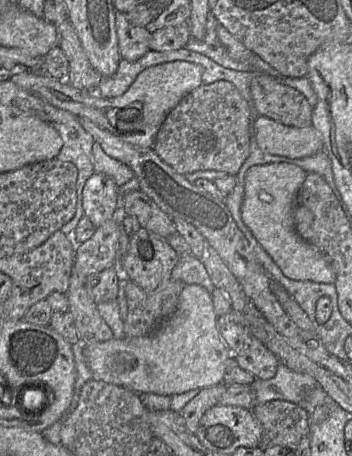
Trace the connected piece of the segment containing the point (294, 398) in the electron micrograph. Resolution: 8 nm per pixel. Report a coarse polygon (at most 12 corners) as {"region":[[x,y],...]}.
{"region":[[279,362],[274,377],[255,378],[253,406],[301,404],[318,383]]}

